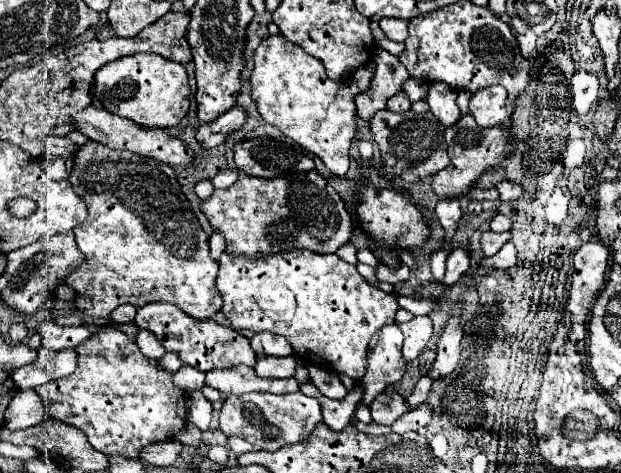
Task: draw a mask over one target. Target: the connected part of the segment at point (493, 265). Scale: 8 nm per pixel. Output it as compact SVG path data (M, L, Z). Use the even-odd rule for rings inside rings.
M510 243L510 247L504 247L502 251L498 251L494 257L480 261L480 267L488 267L488 269L508 269L514 265L516 265L516 249L512 247L512 243Z

